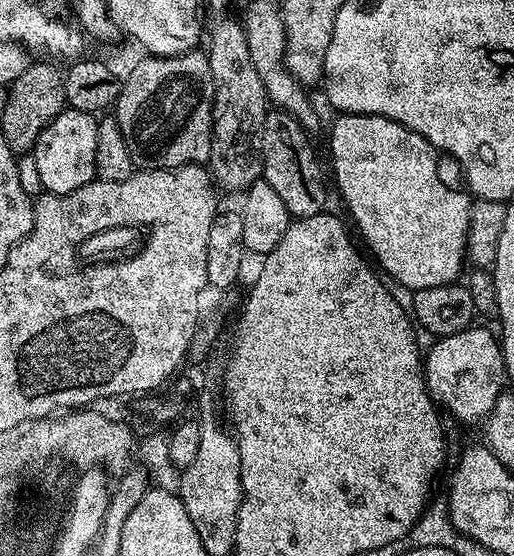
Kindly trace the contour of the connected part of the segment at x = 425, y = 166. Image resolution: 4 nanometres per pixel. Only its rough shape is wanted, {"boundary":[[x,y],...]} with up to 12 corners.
{"boundary":[[339,113],[330,166],[383,275],[457,283],[469,193],[399,122]]}

